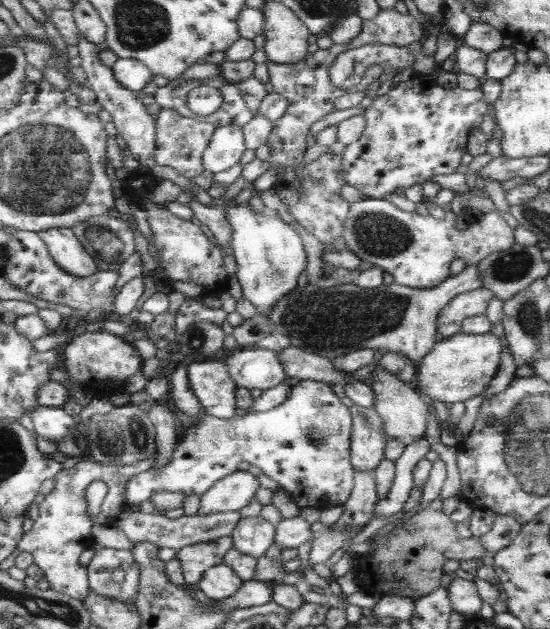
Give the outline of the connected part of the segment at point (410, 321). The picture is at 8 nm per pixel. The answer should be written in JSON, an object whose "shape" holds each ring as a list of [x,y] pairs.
{"shape":[[[466,265],[456,276],[448,277],[434,288],[412,288],[396,282],[383,284],[376,288],[364,288],[356,283],[320,288],[314,284],[304,287],[297,286],[296,290],[281,298],[271,312],[271,322],[276,328],[275,332],[288,337],[290,344],[326,358],[337,359],[343,354],[366,348],[385,348],[388,352],[400,352],[409,356],[418,368],[425,356],[437,345],[437,320],[442,309],[454,300],[461,292],[468,292],[482,287],[482,275],[478,273],[475,265]]]}

